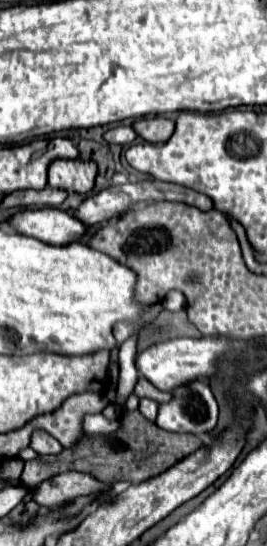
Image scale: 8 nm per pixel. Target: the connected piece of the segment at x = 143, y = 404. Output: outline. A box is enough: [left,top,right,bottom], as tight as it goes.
[139,397,157,421]

